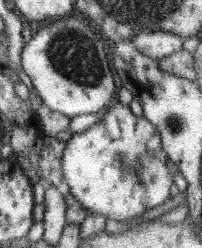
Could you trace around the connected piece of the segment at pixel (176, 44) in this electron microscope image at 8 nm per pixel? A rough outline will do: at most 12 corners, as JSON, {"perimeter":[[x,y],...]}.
{"perimeter":[[161,31],[141,33],[133,43],[160,60],[183,50],[184,37]]}

